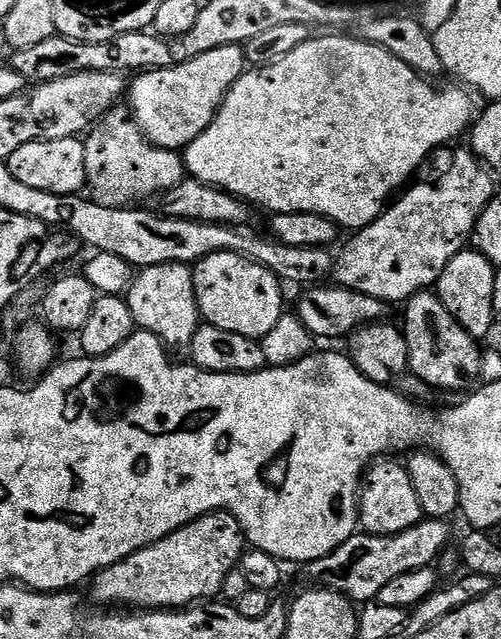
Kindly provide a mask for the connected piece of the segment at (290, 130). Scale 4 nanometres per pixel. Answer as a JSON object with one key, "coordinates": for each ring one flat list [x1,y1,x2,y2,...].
{"coordinates":[[341,33,326,35,329,35,326,39,310,37,306,43,299,45,299,49,291,49,291,53,287,53,287,57,283,57,283,61,275,61,270,67,246,70,245,74,239,77,239,81,235,81,235,85,225,94,225,100,221,102,217,116,211,121,209,128,203,133,199,133,199,137,195,137,195,141,191,141,188,147,184,148,183,158,185,170,192,178,212,187,218,187,221,191,234,195,236,199,240,199,254,208,266,207,267,212,279,214,321,214,337,224,338,228,350,227,350,232,356,233,379,218,390,200,410,182,408,179,416,173,417,166,436,147,441,147,444,143,459,138,461,134,464,136,470,130,475,119,475,110,473,111,473,99,469,96,472,94,464,86,453,85,457,87,445,87,440,91,439,88,429,84,432,82,428,78,418,75,403,61,399,61,399,57,387,53,387,49,377,47,374,43,367,43,360,37,344,39,341,36,344,34]]}

